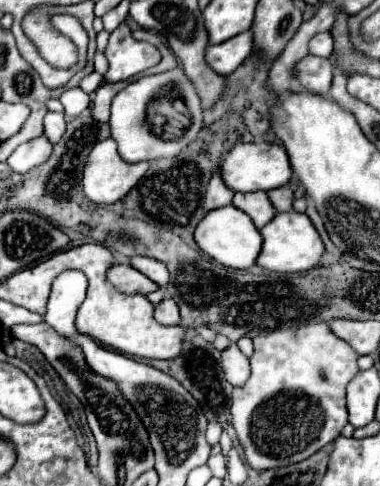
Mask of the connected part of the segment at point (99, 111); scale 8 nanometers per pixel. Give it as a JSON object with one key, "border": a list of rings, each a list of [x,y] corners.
{"border":[[[128,80],[109,83],[104,82],[97,90],[93,108],[91,110],[92,116],[96,121],[106,123],[110,117],[110,107],[113,97],[128,85]]]}

